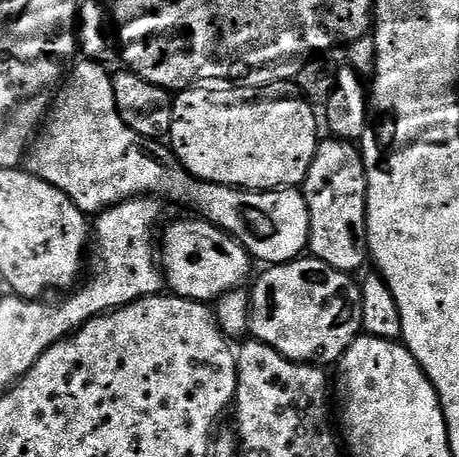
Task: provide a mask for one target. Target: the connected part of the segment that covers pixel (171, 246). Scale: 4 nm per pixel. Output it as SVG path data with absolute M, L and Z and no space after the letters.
M191 218L192 220L176 220L164 232L164 237L158 240L158 263L162 269L162 280L167 291L174 296L181 296L187 300L201 302L215 302L227 292L235 291L248 275L253 275L254 261L248 251L235 238L214 226L208 220Z

